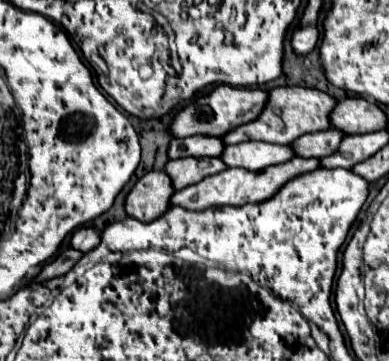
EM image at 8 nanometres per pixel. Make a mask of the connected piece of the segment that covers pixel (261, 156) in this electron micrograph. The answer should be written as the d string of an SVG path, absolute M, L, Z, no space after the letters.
M240 142L230 144L224 148L224 154L220 156L230 168L246 168L246 170L264 170L272 164L288 162L294 158L292 146L278 146L268 142Z

